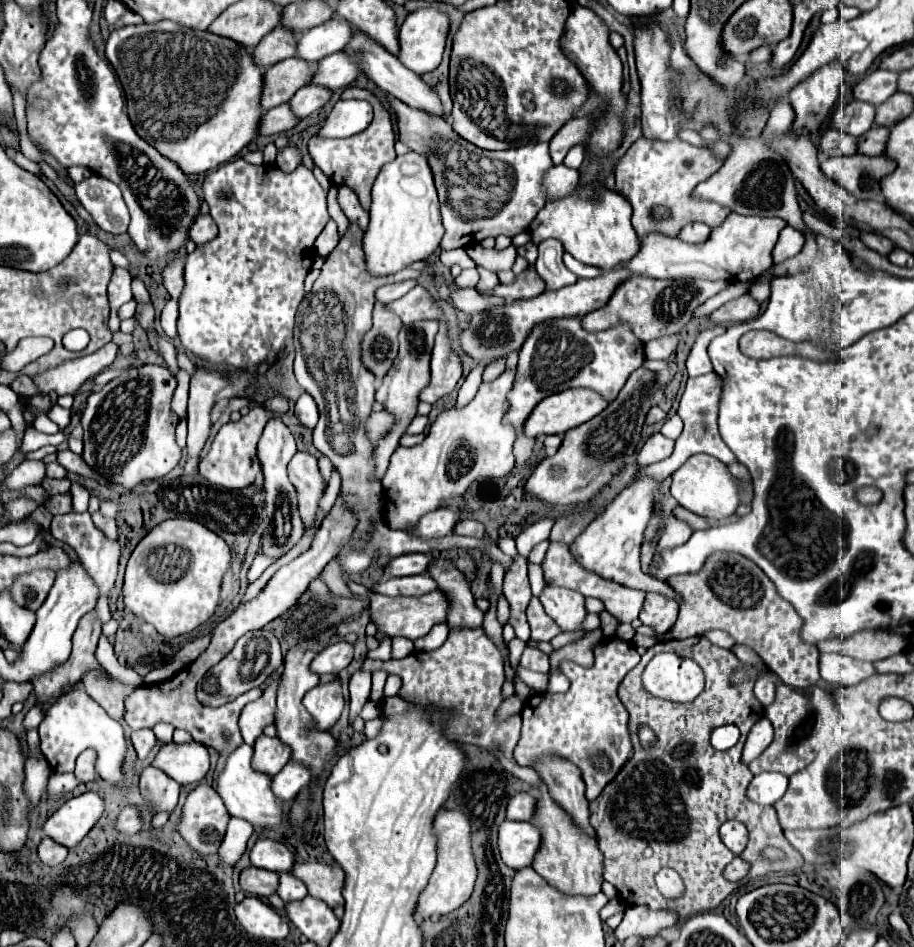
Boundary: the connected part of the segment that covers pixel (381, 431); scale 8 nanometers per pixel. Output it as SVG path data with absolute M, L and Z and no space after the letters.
M386 410L372 412L372 418L368 418L368 438L378 440L378 438L386 436L394 424L396 424L396 420L390 412L386 412Z

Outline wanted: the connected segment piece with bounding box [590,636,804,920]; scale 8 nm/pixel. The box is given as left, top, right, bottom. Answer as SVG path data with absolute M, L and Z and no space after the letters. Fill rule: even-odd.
M694 636L694 638L686 638L686 640L666 640L666 642L658 642L652 648L648 648L648 652L642 656L640 664L626 674L626 678L622 680L622 684L618 688L618 696L620 696L622 704L626 706L626 710L630 714L628 730L630 730L630 738L632 738L632 744L634 744L634 754L624 764L624 770L620 770L618 778L614 778L604 788L604 794L600 794L600 798L590 802L590 824L596 830L598 848L604 854L604 880L608 880L616 886L618 896L624 904L630 904L630 906L646 904L648 908L654 908L654 910L658 910L658 908L678 910L682 920L686 920L688 916L692 916L696 912L716 908L732 890L738 888L738 882L728 882L724 878L724 868L736 858L734 852L730 852L720 842L720 836L718 836L718 828L726 820L740 820L742 824L746 824L746 828L750 832L748 846L740 854L740 858L750 864L750 872L748 872L746 880L764 876L764 874L774 872L774 870L792 872L792 870L798 870L804 864L804 860L800 858L800 852L796 848L792 848L790 842L784 838L782 826L780 826L778 816L776 816L776 810L772 806L756 804L746 796L746 788L752 780L752 772L742 762L742 746L744 746L746 734L750 732L750 728L756 724L756 720L762 716L764 710L752 694L754 682L744 682L740 686L730 684L728 678L730 678L730 672L736 666L740 666L740 660L732 654L732 650L714 646L702 636ZM660 652L674 652L674 654L680 654L680 656L688 656L688 658L694 658L694 662L700 664L700 668L704 670L704 676L706 676L706 688L694 702L678 704L678 702L654 698L642 686L642 672L644 672L646 664L650 662L650 658L654 654L660 654ZM640 724L648 724L656 732L658 742L652 748L642 748L640 746L640 742L638 742L638 726ZM724 724L736 724L740 728L742 736L740 736L736 746L732 746L730 750L718 752L710 746L710 732L718 726L724 726ZM646 846L650 846L654 850L652 858L644 856ZM768 846L780 848L784 852L784 860L766 862L762 858L762 850L768 848ZM662 868L676 870L680 874L680 878L684 880L684 894L680 898L668 900L658 892L654 876Z

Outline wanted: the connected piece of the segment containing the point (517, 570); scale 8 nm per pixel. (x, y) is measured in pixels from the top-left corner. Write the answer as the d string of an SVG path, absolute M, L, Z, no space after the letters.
M520 556L514 558L514 564L504 576L504 596L510 602L510 624L516 636L524 642L530 638L530 628L526 622L526 608L530 604L532 592L528 582L528 562Z

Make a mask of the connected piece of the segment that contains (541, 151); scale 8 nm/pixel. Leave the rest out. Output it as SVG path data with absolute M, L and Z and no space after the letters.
M392 98L392 108L398 116L400 140L430 160L440 196L442 224L446 228L440 250L462 248L462 238L466 242L482 242L484 238L496 238L500 234L512 238L528 230L530 222L546 204L542 180L546 170L552 168L548 142L526 144L504 152L480 150L462 140L442 118L430 118L422 110L412 110L396 98Z

